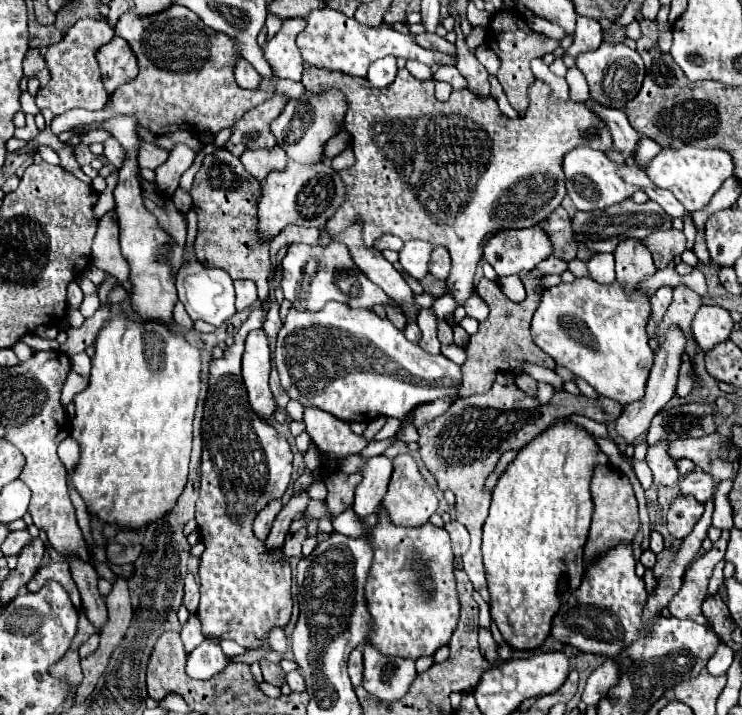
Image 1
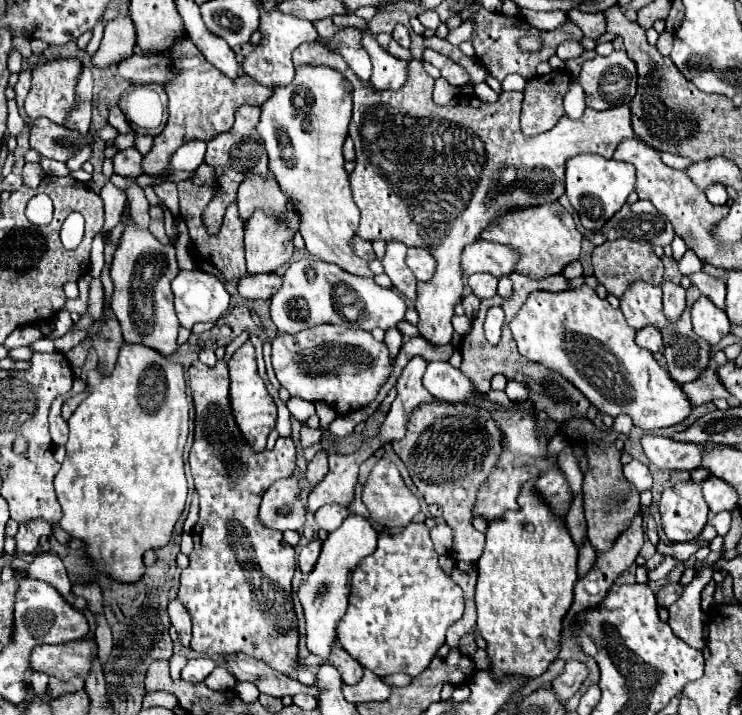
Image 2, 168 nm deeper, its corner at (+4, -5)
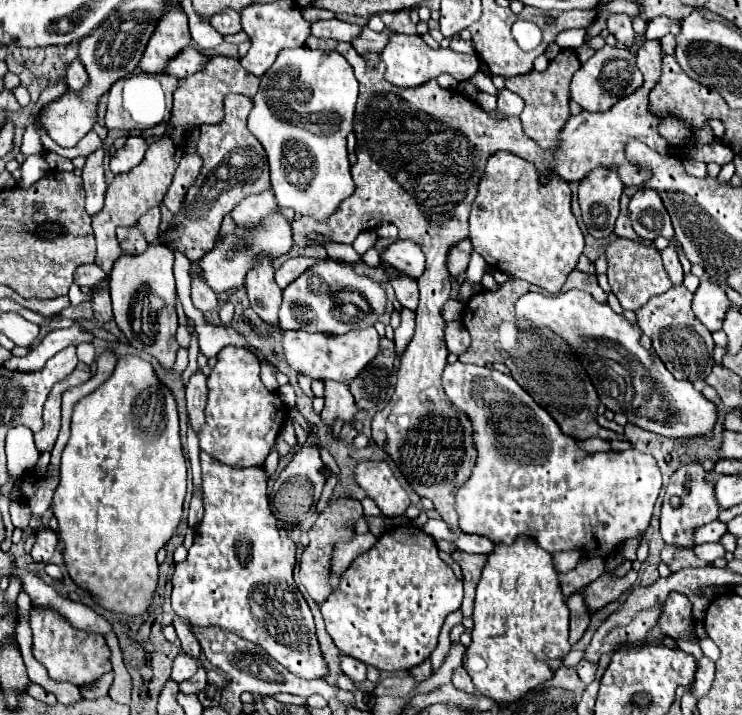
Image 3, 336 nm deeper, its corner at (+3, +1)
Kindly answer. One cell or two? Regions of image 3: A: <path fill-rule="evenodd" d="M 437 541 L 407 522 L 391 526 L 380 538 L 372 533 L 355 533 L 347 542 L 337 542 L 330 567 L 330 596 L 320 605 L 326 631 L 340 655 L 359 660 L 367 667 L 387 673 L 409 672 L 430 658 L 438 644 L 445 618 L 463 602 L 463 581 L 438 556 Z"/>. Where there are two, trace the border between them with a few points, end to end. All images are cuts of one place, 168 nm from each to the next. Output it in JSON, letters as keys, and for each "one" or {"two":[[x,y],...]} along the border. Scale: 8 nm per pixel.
{"A":{"two":[[377,539],[371,547],[360,553],[350,563],[340,575],[338,584],[331,590]]}}

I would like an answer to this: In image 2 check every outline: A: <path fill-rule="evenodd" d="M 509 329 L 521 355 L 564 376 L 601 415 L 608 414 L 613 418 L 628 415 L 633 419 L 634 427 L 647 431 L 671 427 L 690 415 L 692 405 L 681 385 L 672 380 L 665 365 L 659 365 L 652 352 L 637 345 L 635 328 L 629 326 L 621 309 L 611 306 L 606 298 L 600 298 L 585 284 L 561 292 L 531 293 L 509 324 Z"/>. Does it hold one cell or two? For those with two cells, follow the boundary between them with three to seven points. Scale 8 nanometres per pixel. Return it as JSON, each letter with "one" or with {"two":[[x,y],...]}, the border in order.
{"A":"one"}

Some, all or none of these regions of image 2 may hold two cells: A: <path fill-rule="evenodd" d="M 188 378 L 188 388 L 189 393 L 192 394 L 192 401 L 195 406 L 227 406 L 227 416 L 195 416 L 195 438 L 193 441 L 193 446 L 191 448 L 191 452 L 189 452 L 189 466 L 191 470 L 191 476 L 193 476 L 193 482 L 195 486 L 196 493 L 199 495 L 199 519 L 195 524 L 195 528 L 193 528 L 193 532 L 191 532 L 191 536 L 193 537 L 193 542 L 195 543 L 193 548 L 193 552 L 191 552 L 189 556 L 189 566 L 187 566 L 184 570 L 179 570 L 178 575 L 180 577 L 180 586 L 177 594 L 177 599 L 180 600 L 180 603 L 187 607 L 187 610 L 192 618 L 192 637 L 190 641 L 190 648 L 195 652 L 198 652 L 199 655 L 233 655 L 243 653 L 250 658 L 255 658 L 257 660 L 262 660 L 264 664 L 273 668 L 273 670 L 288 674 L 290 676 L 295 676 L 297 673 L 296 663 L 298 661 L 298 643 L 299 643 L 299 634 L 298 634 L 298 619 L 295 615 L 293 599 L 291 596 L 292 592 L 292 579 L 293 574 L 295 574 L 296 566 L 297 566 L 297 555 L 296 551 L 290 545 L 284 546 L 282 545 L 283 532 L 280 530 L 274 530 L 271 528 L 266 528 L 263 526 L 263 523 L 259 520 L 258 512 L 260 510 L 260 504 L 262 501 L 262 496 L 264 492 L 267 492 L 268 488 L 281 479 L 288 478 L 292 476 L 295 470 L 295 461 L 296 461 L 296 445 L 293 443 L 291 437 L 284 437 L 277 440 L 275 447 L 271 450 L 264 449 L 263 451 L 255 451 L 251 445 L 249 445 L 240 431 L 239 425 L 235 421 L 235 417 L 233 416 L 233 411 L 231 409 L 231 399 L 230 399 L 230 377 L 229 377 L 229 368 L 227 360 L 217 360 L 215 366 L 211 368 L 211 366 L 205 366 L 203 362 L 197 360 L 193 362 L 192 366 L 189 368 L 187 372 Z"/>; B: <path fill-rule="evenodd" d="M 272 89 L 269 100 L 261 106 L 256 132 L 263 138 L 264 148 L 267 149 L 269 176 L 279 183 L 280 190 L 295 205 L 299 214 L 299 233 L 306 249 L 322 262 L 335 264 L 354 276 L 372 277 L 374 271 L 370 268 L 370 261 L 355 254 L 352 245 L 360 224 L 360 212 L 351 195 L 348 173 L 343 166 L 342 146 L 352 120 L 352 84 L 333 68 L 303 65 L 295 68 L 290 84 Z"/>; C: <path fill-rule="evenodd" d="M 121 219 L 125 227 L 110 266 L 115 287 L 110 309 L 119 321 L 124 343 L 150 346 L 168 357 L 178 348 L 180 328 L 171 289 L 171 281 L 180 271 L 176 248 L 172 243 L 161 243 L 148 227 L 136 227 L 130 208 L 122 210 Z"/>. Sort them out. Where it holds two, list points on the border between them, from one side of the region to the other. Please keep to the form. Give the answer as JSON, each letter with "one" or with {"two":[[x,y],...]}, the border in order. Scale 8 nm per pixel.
{"A":"one","B":"one","C":"one"}

